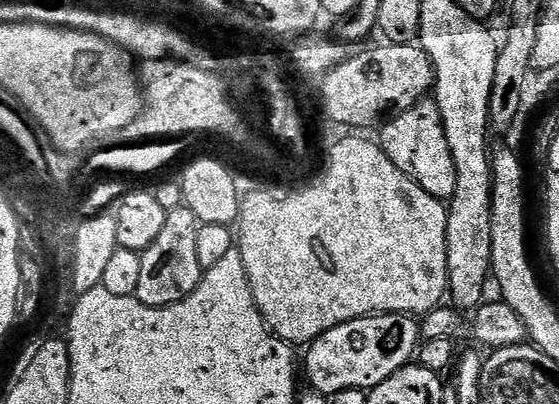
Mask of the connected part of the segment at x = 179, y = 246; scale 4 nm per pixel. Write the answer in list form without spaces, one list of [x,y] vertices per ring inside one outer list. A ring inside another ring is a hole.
[[[185,206],[177,207],[171,207],[167,211],[164,227],[156,237],[156,242],[152,242],[152,246],[148,246],[142,253],[140,283],[136,286],[134,295],[140,302],[144,302],[144,306],[172,306],[188,298],[188,294],[192,294],[192,290],[196,290],[196,286],[202,281],[204,270],[200,266],[196,247],[198,219]]]

